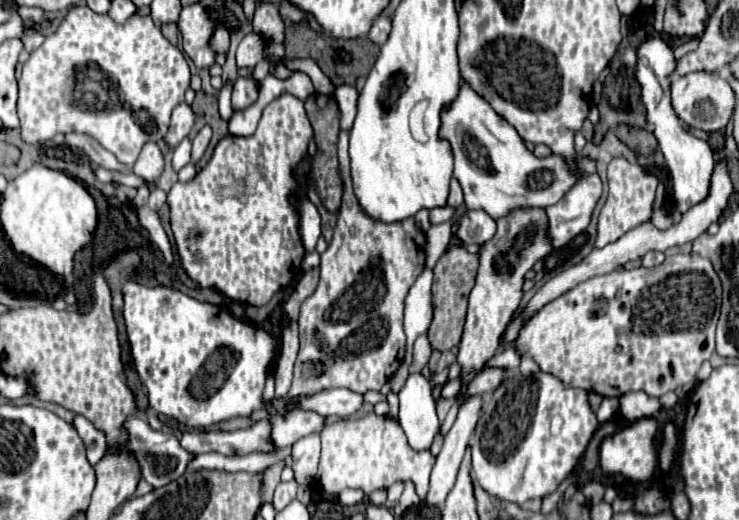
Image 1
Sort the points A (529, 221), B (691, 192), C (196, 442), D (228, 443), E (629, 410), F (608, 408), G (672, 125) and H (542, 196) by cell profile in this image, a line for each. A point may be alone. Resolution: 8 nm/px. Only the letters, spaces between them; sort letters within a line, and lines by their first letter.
A
B G
C D
E
F
H

